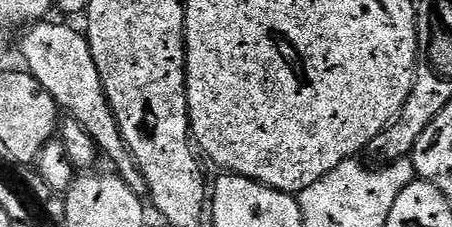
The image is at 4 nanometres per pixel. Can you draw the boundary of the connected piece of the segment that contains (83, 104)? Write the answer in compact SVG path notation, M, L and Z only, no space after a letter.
M48 22L31 24L19 36L23 66L40 82L42 89L46 89L50 97L54 97L61 112L67 118L78 121L78 125L82 125L82 129L90 133L96 143L97 152L103 158L105 155L116 166L113 167L115 174L119 175L122 181L126 181L126 185L130 185L135 195L143 196L148 186L118 129L112 107L104 92L102 77L98 77L98 65L94 65L94 57L90 53L87 34L83 30L75 31L68 23Z

